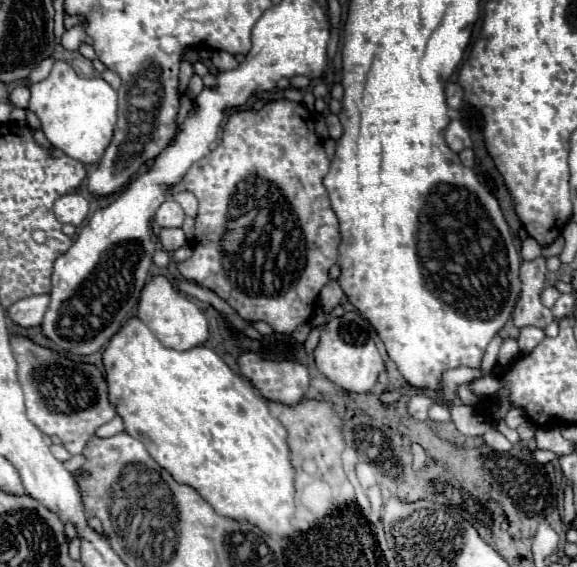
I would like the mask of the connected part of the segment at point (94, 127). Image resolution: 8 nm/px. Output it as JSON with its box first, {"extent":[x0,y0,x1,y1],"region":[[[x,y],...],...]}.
{"extent":[27,61,117,165],"region":[[[55,61],[49,77],[31,85],[27,109],[39,117],[41,129],[53,147],[85,165],[91,165],[101,159],[113,139],[117,123],[117,93],[101,77],[79,77],[71,65],[65,61]]]}

